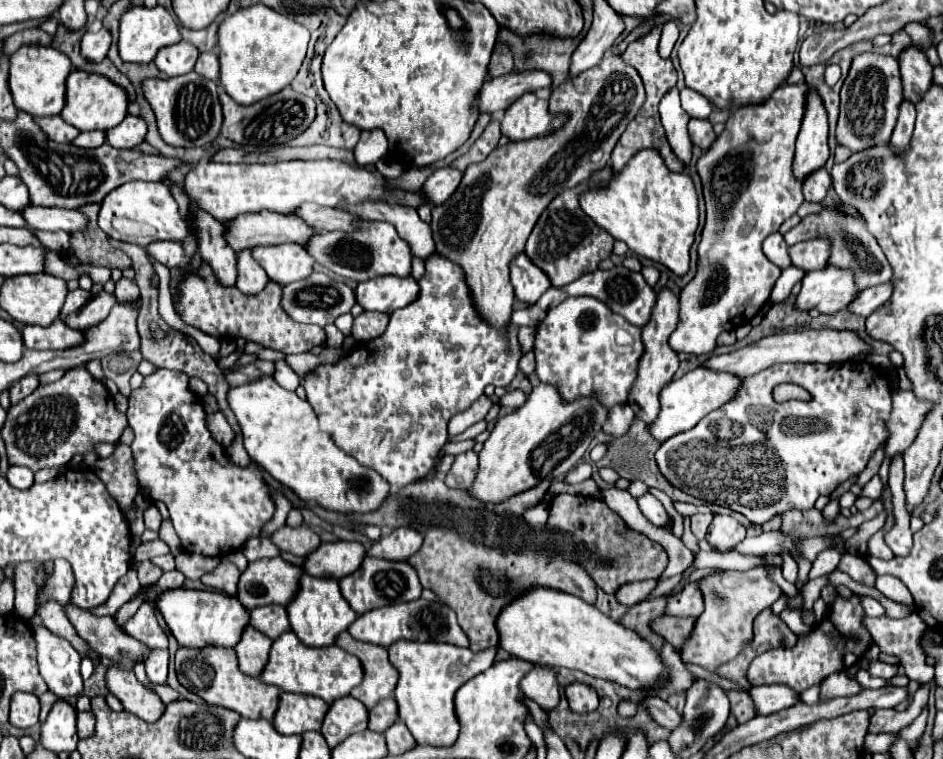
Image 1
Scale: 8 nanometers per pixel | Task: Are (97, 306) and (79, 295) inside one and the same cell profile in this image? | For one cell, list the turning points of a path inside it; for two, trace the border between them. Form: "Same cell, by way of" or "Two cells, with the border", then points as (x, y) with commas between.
Two cells, with the border (65, 321), (67, 319), (67, 316), (70, 316), (73, 312), (78, 312), (90, 300), (90, 297), (92, 296)

